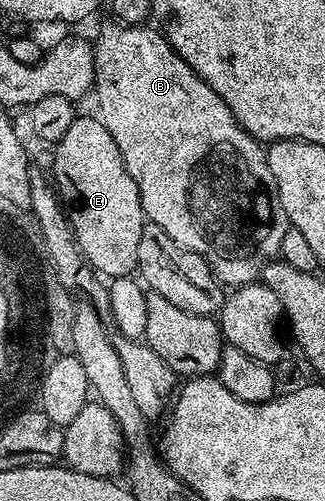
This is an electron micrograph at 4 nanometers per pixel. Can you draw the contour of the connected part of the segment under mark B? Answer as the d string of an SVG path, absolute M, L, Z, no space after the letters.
M112 21L94 39L98 118L110 129L118 153L122 153L126 173L138 185L145 220L158 225L178 245L203 255L221 284L235 289L257 282L268 264L279 256L282 237L286 237L290 226L278 197L278 185L274 185L274 173L270 173L267 150L260 140L242 129L230 105L186 65L169 45L167 34L159 35L150 28Z

